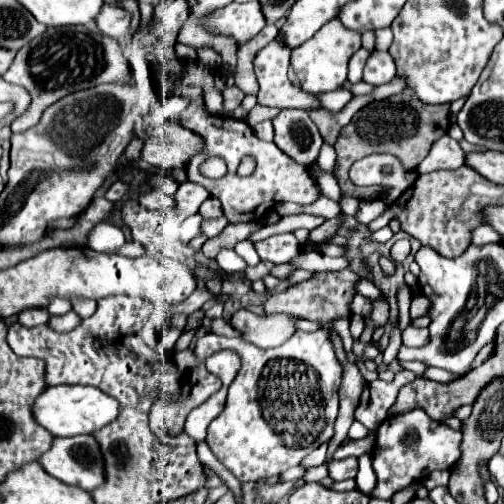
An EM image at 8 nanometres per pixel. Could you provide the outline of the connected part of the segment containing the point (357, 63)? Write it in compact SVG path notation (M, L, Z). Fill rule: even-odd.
M359 48L351 56L351 60L349 60L349 78L347 78L351 84L357 84L357 82L363 80L363 68L365 68L365 62L367 62L369 56L371 56L371 52L365 50L365 48Z

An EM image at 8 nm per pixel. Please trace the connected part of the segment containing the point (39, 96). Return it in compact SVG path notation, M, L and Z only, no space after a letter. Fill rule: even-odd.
M85 26L73 28L47 28L47 32L27 46L23 46L11 68L3 74L3 78L11 84L19 84L29 90L33 104L29 106L29 114L19 116L11 124L11 132L25 132L41 120L41 114L63 96L91 88L95 84L105 82L127 82L129 80L129 64L123 58L117 42L109 36L95 34Z

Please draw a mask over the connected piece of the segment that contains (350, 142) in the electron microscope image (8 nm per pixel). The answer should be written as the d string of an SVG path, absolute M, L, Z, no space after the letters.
M405 88L401 94L395 94L385 100L373 100L365 108L361 108L347 126L339 132L339 138L335 142L337 150L337 162L335 162L335 176L339 182L339 188L343 194L353 196L357 200L377 200L385 194L385 188L381 186L369 186L359 188L351 184L347 172L351 164L363 156L375 154L375 152L391 152L397 156L407 172L415 170L421 160L429 154L431 144L447 134L451 120L449 120L449 106L451 104L425 104L421 102L413 88Z

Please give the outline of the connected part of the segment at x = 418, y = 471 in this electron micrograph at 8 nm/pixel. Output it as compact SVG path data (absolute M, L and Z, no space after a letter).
M423 408L387 418L379 426L377 446L373 450L373 468L377 474L377 486L371 492L373 498L391 498L397 490L411 482L425 480L433 470L449 470L461 458L461 432L441 422L431 420Z

